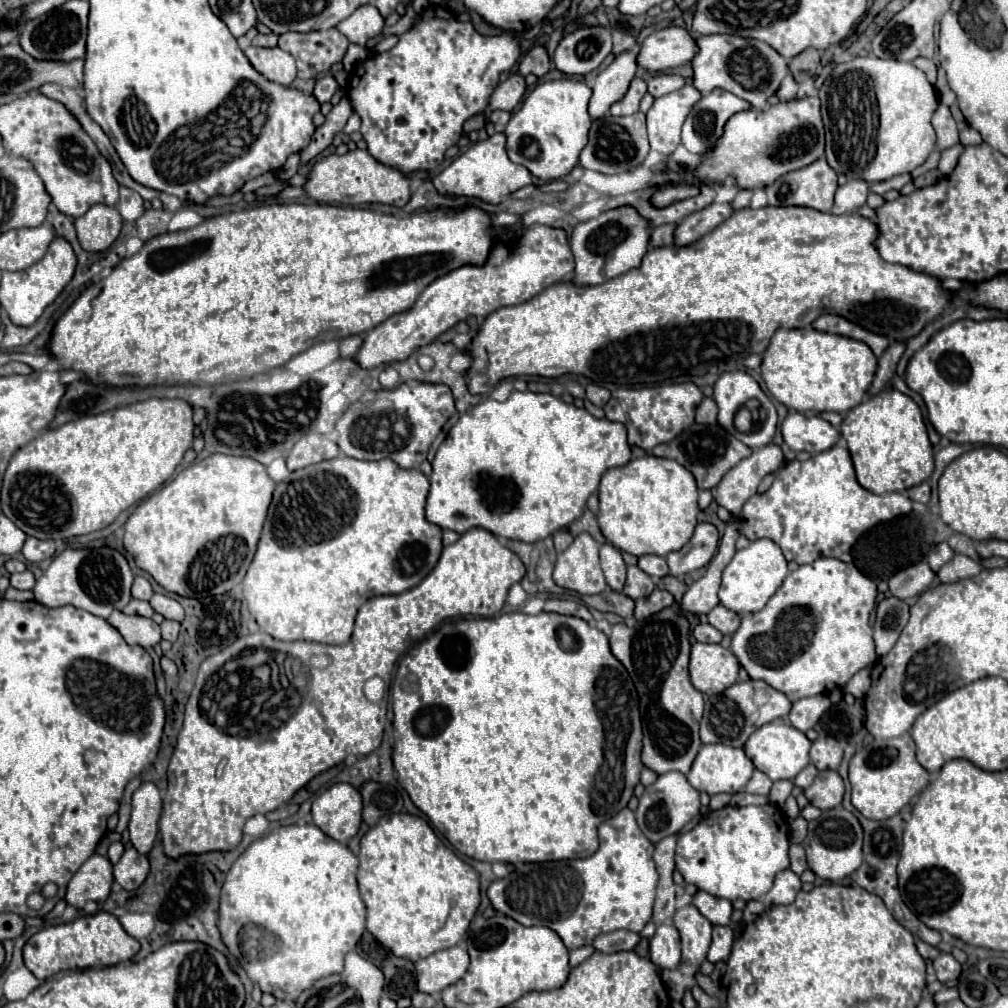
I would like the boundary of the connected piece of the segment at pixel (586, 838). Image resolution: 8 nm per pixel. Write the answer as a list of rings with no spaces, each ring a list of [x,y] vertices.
[[[508,612],[494,618],[472,618],[446,622],[430,636],[410,648],[396,670],[392,682],[392,710],[394,710],[394,748],[392,760],[398,772],[400,786],[408,792],[416,808],[434,824],[434,828],[464,856],[482,862],[548,862],[586,858],[598,850],[592,840],[594,828],[616,816],[632,798],[634,786],[640,782],[640,750],[642,750],[642,722],[638,718],[638,700],[634,684],[626,668],[614,658],[608,638],[588,626],[584,620],[562,614],[540,612],[536,616],[522,612]]]

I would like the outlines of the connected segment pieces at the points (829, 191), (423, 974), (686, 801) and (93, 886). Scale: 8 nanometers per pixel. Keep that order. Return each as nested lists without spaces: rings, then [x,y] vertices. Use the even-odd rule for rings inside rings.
[[[820,158],[820,162],[814,162],[804,170],[780,176],[774,184],[766,186],[764,192],[770,206],[802,206],[830,212],[836,188],[836,172],[828,166],[826,158]]]
[[[462,946],[438,950],[428,958],[416,962],[418,990],[426,994],[438,994],[446,986],[458,982],[468,968],[468,952]]]
[[[668,772],[658,776],[658,780],[650,786],[646,786],[644,794],[640,796],[640,804],[636,810],[636,822],[644,836],[656,844],[666,836],[676,834],[684,824],[688,824],[692,818],[698,816],[700,810],[700,796],[698,792],[688,784],[686,776],[680,772]]]
[[[92,854],[84,866],[72,876],[66,890],[66,902],[74,908],[82,908],[88,900],[106,900],[112,886],[112,864],[106,856]]]

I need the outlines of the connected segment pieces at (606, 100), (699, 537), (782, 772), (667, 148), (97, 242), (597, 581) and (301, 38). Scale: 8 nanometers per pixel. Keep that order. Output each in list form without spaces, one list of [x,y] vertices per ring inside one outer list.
[[[626,50],[620,56],[616,56],[614,62],[606,70],[602,70],[598,74],[598,78],[592,86],[594,94],[592,94],[590,106],[588,106],[590,116],[594,120],[606,116],[610,106],[614,102],[620,102],[626,96],[630,82],[634,80],[636,70],[638,70],[636,58],[638,58],[638,52]]]
[[[700,522],[688,540],[688,544],[666,556],[672,576],[684,576],[698,568],[704,568],[710,562],[718,548],[718,530],[714,524]]]
[[[768,722],[760,726],[744,746],[744,752],[752,760],[752,764],[760,772],[764,772],[770,780],[792,780],[802,768],[810,764],[808,750],[810,750],[810,740],[794,726],[782,722]]]
[[[686,84],[680,90],[666,94],[664,98],[656,98],[652,108],[648,110],[648,138],[650,148],[670,156],[680,144],[680,128],[690,114],[692,106],[702,98],[702,94]]]
[[[96,204],[84,216],[80,216],[74,226],[78,232],[80,246],[86,252],[102,252],[108,250],[110,244],[118,238],[122,230],[120,212],[114,206]]]
[[[580,534],[558,554],[554,582],[578,594],[600,594],[606,590],[606,580],[600,570],[598,542],[590,534]]]
[[[338,28],[312,30],[312,32],[286,32],[280,34],[278,46],[290,52],[298,64],[298,78],[316,78],[328,72],[332,64],[340,62],[348,48],[348,38]]]

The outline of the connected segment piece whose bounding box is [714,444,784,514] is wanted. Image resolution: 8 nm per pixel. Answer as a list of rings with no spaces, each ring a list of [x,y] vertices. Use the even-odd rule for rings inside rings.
[[[768,444],[754,450],[752,456],[744,458],[740,464],[728,470],[728,474],[716,486],[714,500],[732,514],[740,514],[744,502],[756,494],[758,484],[766,474],[774,474],[784,464],[784,454],[780,446]]]

